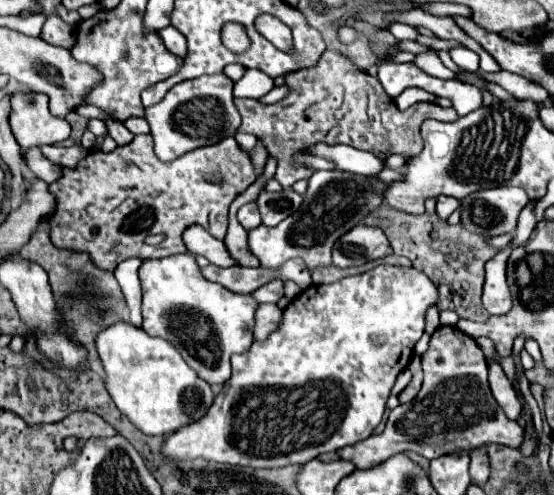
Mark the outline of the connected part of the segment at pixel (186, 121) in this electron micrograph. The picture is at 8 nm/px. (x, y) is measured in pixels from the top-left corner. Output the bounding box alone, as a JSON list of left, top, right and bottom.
[146,75,240,161]

